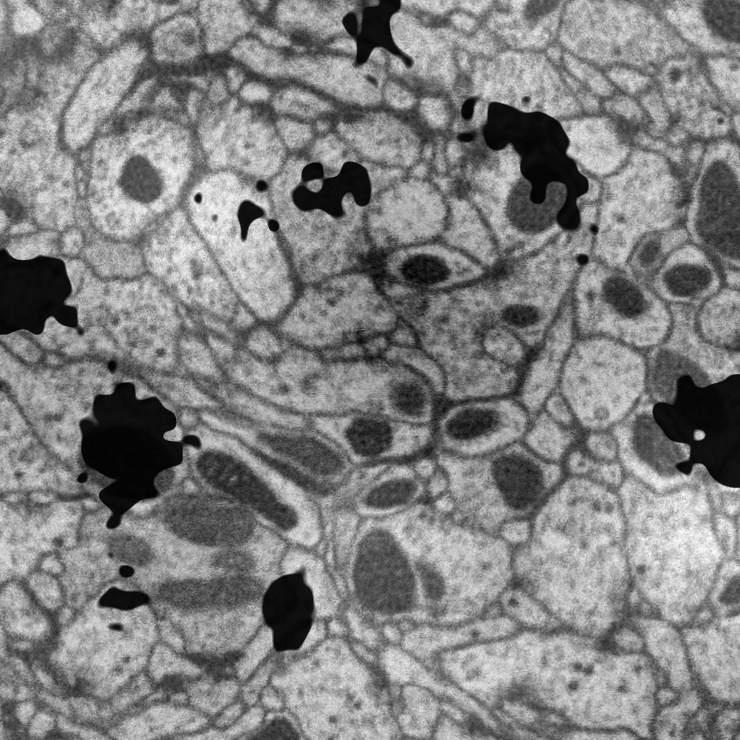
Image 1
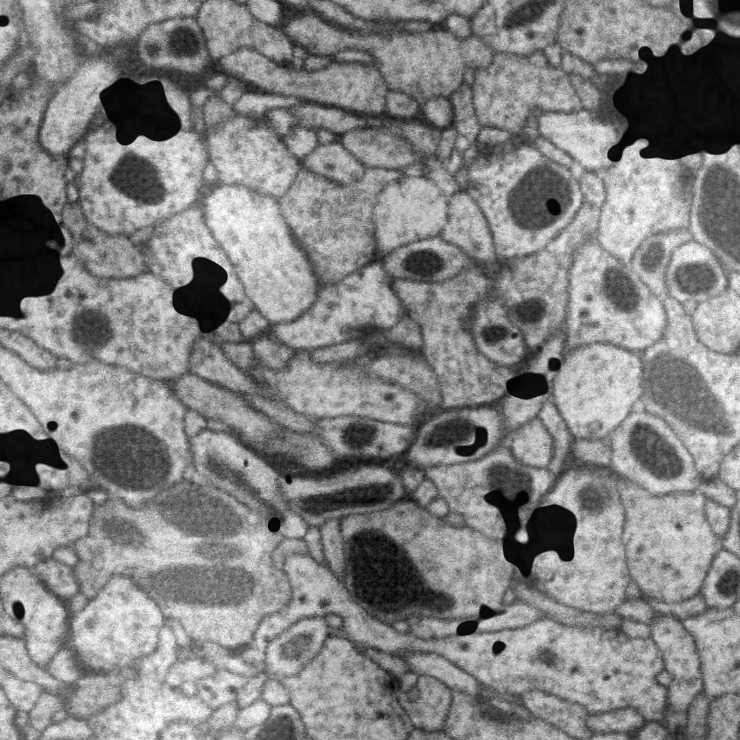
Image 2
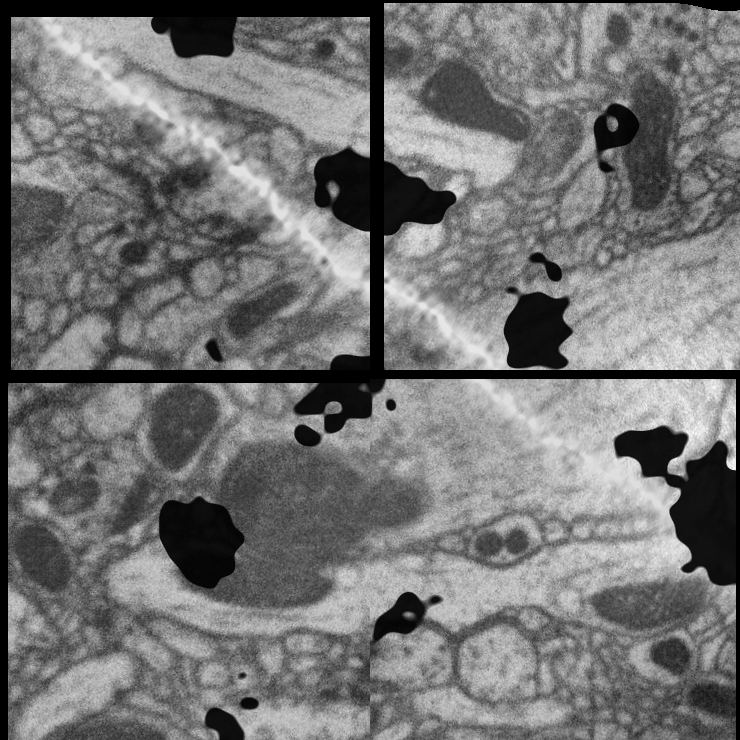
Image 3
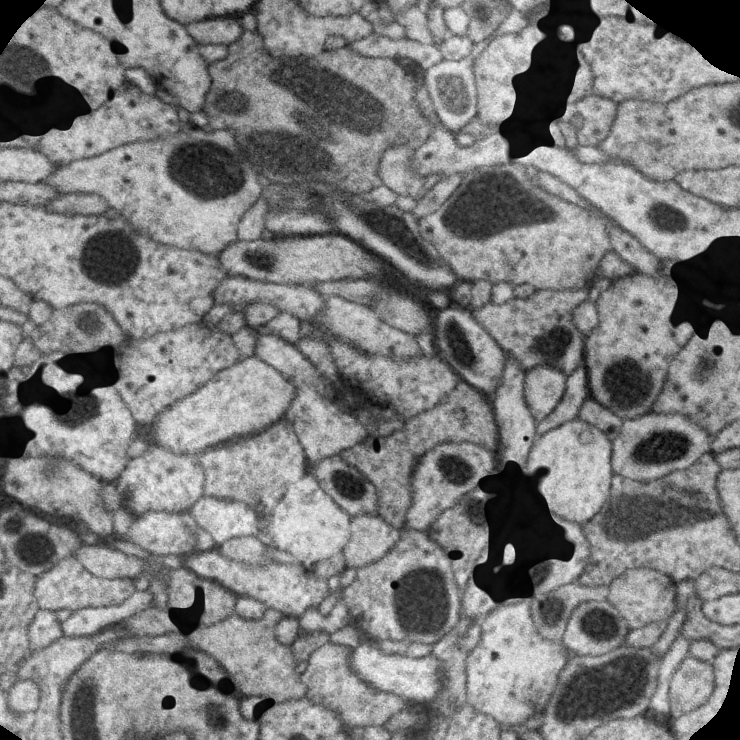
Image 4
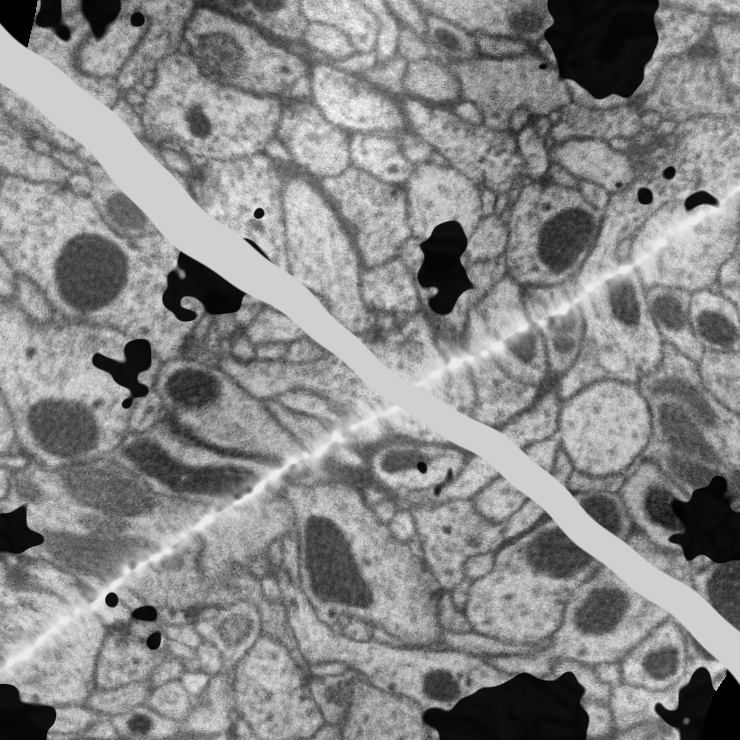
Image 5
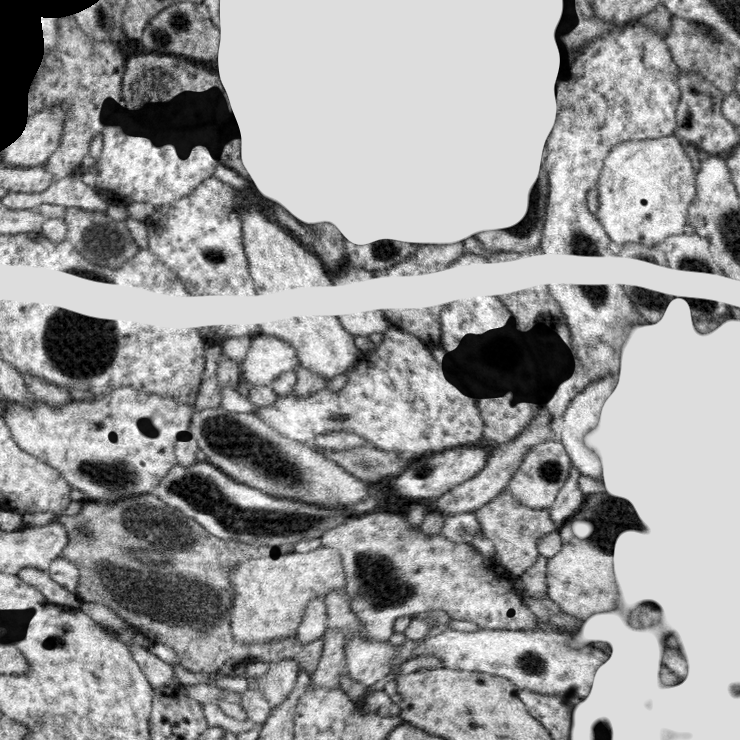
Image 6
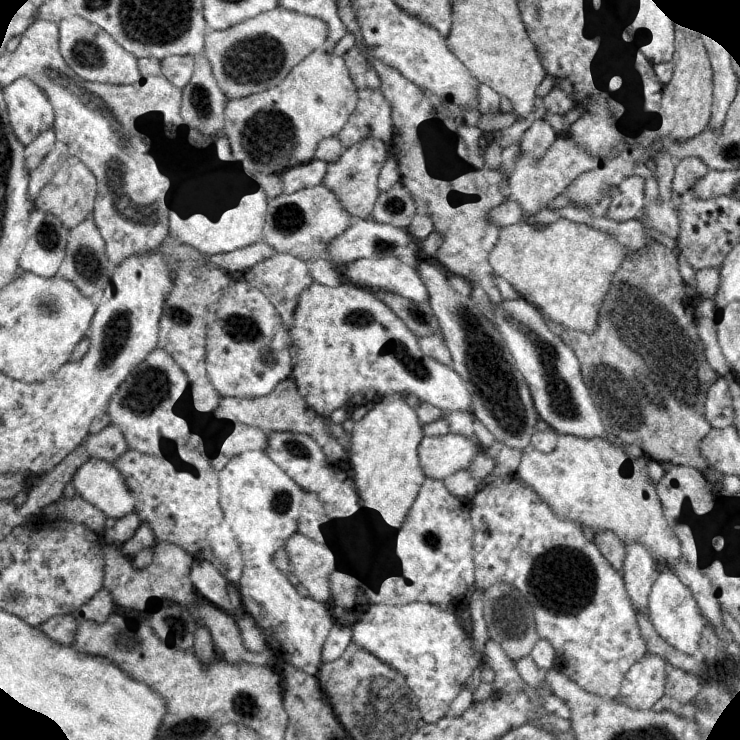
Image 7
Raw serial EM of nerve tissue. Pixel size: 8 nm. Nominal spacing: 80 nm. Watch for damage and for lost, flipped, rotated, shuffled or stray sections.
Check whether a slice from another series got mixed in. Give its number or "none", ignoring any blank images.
3

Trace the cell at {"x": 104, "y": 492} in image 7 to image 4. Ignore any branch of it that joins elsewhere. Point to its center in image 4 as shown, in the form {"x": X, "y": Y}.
{"x": 418, "y": 680}

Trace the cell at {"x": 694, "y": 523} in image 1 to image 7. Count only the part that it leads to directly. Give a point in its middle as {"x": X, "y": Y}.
{"x": 256, "y": 54}

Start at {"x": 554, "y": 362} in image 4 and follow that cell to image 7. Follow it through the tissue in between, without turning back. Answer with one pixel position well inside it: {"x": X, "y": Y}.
{"x": 353, "y": 178}

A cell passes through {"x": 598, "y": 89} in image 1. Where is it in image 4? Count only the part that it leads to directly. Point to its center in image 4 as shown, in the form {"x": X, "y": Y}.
{"x": 332, "y": 684}

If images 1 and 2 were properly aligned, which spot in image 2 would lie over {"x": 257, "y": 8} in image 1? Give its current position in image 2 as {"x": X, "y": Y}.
{"x": 260, "y": 19}

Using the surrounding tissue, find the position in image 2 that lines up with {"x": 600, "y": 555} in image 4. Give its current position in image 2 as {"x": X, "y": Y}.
{"x": 664, "y": 337}

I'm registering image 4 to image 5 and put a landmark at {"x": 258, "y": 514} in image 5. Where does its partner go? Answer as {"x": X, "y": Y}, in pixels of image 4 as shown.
{"x": 407, "y": 190}

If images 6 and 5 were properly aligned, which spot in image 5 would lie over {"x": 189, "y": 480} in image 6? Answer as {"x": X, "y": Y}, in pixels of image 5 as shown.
{"x": 138, "y": 439}

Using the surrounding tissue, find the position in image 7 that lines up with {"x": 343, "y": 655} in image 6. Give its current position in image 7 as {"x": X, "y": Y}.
{"x": 544, "y": 168}

